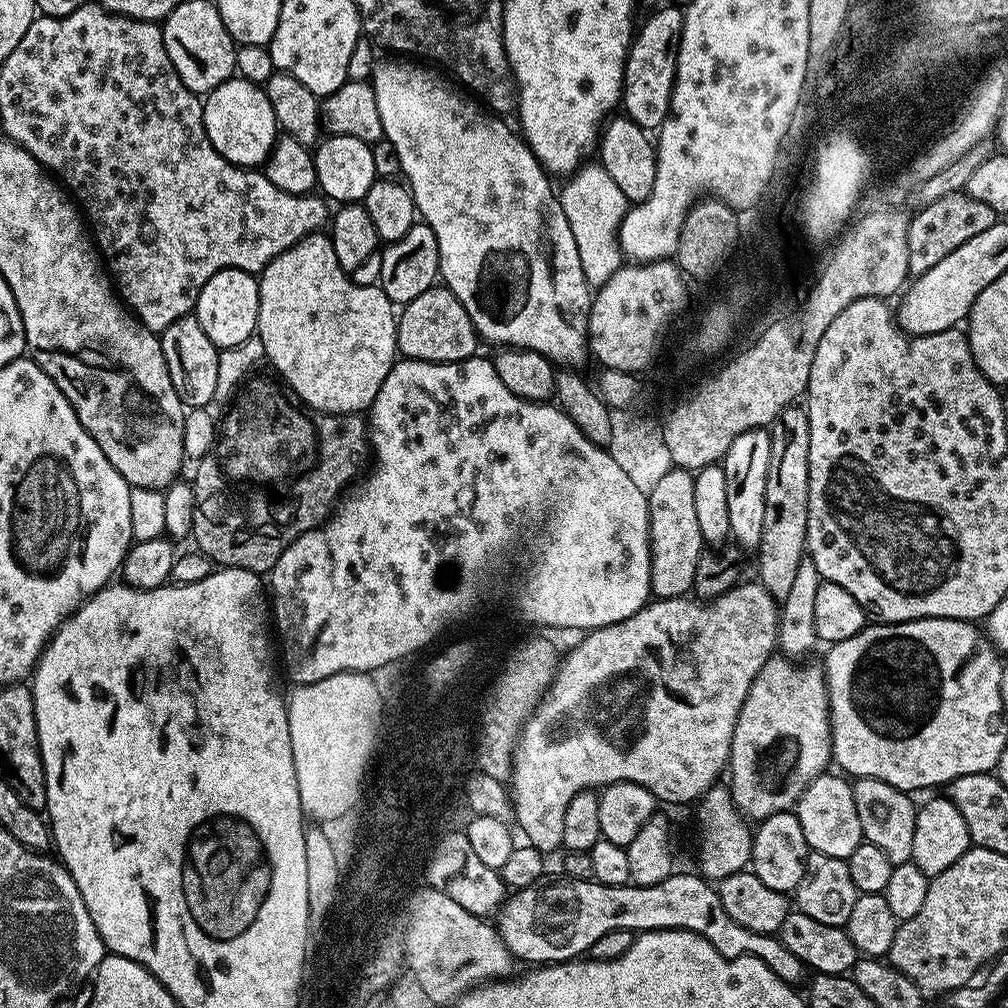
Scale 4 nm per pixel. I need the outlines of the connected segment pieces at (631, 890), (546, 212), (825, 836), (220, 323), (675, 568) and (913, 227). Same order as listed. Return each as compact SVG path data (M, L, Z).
M695 871L679 872L654 886L631 882L622 886L606 886L593 879L561 878L517 888L499 909L500 937L517 961L525 960L528 966L547 966L583 957L590 946L594 946L602 934L610 934L610 930L630 930L633 934L654 930L686 930L706 938L706 942L710 942L710 946L714 946L722 958L733 960L753 956L766 962L766 966L770 966L770 970L774 970L782 982L793 986L799 985L800 979L805 979L803 962L786 950L786 946L782 946L779 935L767 936L746 930L746 926L738 926L738 922L726 914L719 891L705 877Z
M408 58L388 59L392 60L384 60L381 64L379 61L373 67L370 83L374 90L374 98L378 98L378 114L382 118L384 139L394 142L394 150L398 150L400 170L403 179L410 185L412 200L416 204L419 219L428 224L430 230L434 230L434 238L438 238L439 279L455 294L458 302L462 302L466 314L470 314L470 322L476 327L476 335L481 341L489 340L492 344L500 344L496 346L525 348L531 352L542 354L556 366L580 366L576 364L586 363L587 360L590 360L588 312L592 308L593 293L584 277L582 258L578 258L578 245L574 242L574 233L570 230L570 222L566 222L566 214L560 205L557 189L555 187L552 189L551 182L553 183L553 181L550 179L549 173L544 171L544 165L530 151L523 135L513 125L512 129L504 121L507 119L485 110L475 99L465 95L459 87L456 87L457 89L451 88L439 76L439 74L441 75L439 71L433 70L423 63L413 62Z
M821 774L808 783L804 793L796 801L794 811L811 851L830 854L830 858L847 860L864 840L862 822L858 822L858 810L854 806L851 783L843 775L828 775Z
M224 268L206 286L202 286L202 294L198 294L198 302L194 309L196 320L206 330L206 338L223 350L230 346L238 346L238 342L246 342L256 332L258 318L258 302L260 301L260 282L251 272L240 268Z
M673 466L647 495L648 529L652 539L652 596L662 600L687 597L691 593L698 562L706 554L694 507L695 482L691 471Z
M965 191L946 194L919 209L917 216L913 215L908 221L908 237L906 250L908 251L908 275L915 278L926 274L930 266L938 266L950 250L958 250L962 242L970 242L974 234L982 234L990 225L997 223L998 213L990 210L978 198L970 198Z

